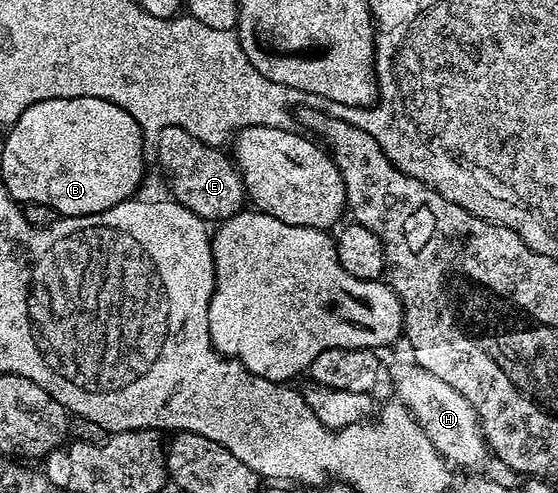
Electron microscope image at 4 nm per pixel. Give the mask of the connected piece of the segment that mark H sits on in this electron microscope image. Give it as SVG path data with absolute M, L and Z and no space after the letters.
M413 361L402 363L394 371L394 391L397 402L405 405L416 417L416 421L436 445L436 449L442 454L447 464L460 467L478 467L488 459L488 446L485 436L482 435L482 427L478 423L478 415L468 405L452 385L445 381L440 381L440 377L435 377L428 373L428 369L418 366Z

